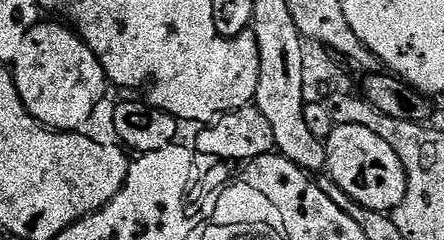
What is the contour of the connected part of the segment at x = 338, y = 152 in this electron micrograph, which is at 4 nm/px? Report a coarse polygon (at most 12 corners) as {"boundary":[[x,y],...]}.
{"boundary":[[336,126],[326,173],[357,204],[407,198],[403,161],[369,128]]}

